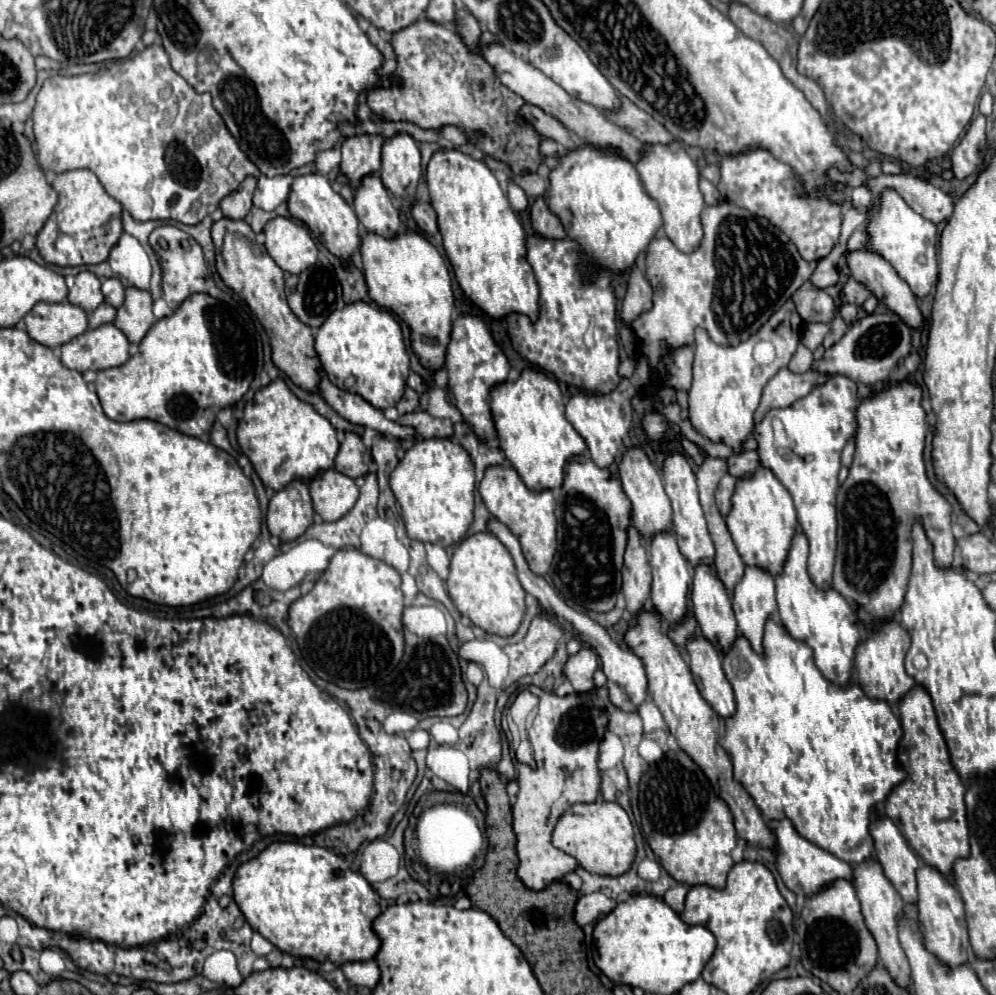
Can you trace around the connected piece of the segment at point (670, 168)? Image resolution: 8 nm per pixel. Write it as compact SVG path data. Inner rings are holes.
M674 141L670 145L646 145L644 157L636 163L636 171L642 177L644 189L652 199L656 199L660 207L666 237L684 253L696 251L704 235L700 223L700 211L706 207L704 197L698 189L700 177L698 177L696 163L688 157L684 147L678 141Z

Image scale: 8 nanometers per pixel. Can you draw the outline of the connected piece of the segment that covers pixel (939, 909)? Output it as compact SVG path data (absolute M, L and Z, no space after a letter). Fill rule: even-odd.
M924 865L916 873L918 877L918 923L924 931L924 947L940 959L940 963L948 963L948 967L960 967L970 961L970 943L966 929L966 913L964 903L956 887L936 869Z

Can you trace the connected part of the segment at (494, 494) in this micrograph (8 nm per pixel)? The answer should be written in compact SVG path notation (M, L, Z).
M496 465L496 467L486 469L486 475L480 483L480 495L482 495L488 511L518 537L524 557L526 557L528 565L532 567L532 573L546 575L550 569L550 563L554 559L554 553L556 553L556 517L554 517L556 499L554 499L554 493L552 491L534 493L522 483L522 479L518 477L518 473L512 467Z

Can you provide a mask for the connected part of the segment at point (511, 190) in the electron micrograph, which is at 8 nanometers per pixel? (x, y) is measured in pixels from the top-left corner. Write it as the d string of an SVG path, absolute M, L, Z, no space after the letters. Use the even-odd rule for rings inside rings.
M508 181L508 199L510 199L510 205L514 211L522 213L528 209L528 199L526 199L524 191L518 185L514 185L512 181Z

